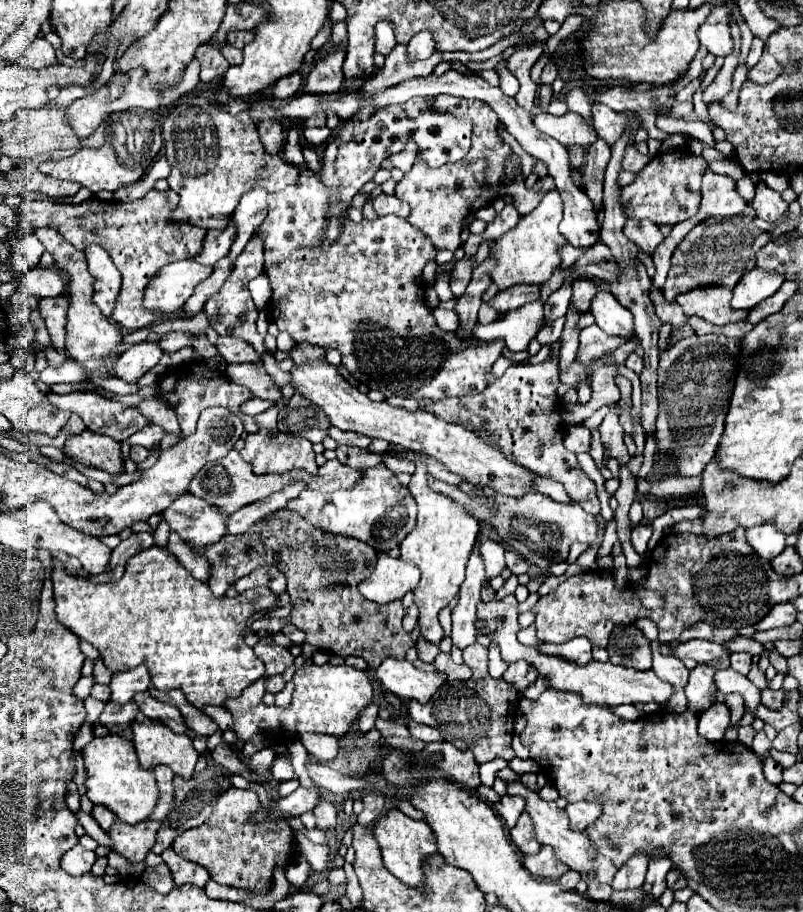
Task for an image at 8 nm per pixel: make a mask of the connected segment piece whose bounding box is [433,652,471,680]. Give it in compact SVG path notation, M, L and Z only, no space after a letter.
M439 652L437 658L433 660L433 666L435 666L435 670L443 672L447 678L465 680L465 678L471 674L471 670L469 670L465 664L455 664L455 662L451 660L451 654L447 654L447 652Z

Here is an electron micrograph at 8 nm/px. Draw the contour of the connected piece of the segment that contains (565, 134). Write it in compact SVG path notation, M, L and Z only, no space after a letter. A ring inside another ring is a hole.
M541 112L533 118L533 124L541 134L555 138L563 146L579 144L585 148L585 144L593 144L593 136L597 136L597 132L589 128L581 116L573 116L573 112L567 112L565 116L551 116Z

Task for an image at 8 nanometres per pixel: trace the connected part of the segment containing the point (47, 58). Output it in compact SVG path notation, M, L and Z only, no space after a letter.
M35 38L33 44L27 48L23 62L25 62L25 66L45 68L49 64L55 64L57 62L57 56L55 56L53 46L45 38Z

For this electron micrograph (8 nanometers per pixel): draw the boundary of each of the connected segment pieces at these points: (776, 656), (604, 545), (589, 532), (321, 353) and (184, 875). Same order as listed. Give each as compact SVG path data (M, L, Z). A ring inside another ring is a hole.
M771 650L771 654L769 654L769 660L771 660L771 664L775 666L775 670L777 670L777 674L781 674L781 676L787 676L787 660L777 652L777 650Z
M613 518L613 520L609 520L607 526L605 526L603 542L601 542L601 548L599 548L599 552L597 552L597 560L599 560L599 556L611 554L611 548L613 548L613 544L615 544L615 540L617 540L617 530L615 530L615 518Z
M431 478L431 488L435 492L447 494L457 504L469 508L469 512L473 512L477 520L491 522L499 530L499 536L503 538L507 548L517 548L517 552L525 556L527 562L539 566L541 570L549 570L557 562L565 562L569 556L569 546L573 542L593 546L599 538L599 522L593 514L587 514L579 504L559 504L553 498L539 492L529 492L529 496L523 498L509 498L501 494L495 494L493 498L469 498L459 488L439 482L435 478ZM493 508L497 508L495 514Z
M303 342L296 344L295 348L289 353L277 351L274 357L278 362L291 358L295 365L299 366L299 364L304 364L305 362L325 360L325 350L313 344Z
M171 848L165 850L161 854L161 858L171 868L171 874L173 874L173 880L175 880L177 886L181 886L181 884L197 884L197 886L203 888L209 882L209 872L205 868L201 868L201 864L193 864L191 860L181 858Z

